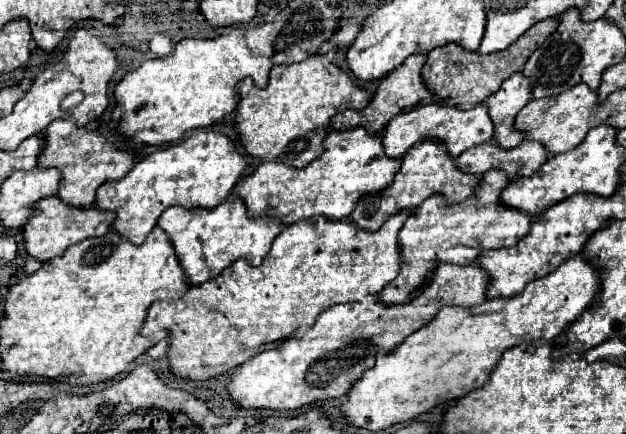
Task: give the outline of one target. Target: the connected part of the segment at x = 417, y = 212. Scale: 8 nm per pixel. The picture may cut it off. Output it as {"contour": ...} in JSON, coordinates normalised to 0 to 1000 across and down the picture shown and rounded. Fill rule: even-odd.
{"contour":[[[781,392],[768,406],[752,461],[746,456],[733,470],[717,475],[704,452],[688,452],[673,475],[666,475],[637,530],[637,631],[625,654],[618,654],[618,664],[605,673],[605,691],[612,700],[647,700],[663,687],[663,677],[682,654],[685,636],[695,622],[695,608],[717,604],[746,613],[762,599],[772,571],[788,576],[823,567],[826,553],[845,535],[848,516],[842,493],[797,470],[797,452],[810,419],[813,415],[800,392]]]}

